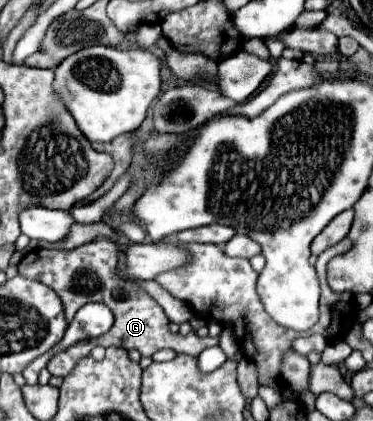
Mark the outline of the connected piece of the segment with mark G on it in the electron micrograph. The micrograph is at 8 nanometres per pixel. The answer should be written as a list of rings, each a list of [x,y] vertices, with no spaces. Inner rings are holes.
[[[101,238],[73,250],[35,248],[27,252],[25,258],[17,264],[17,270],[21,276],[43,282],[45,286],[53,288],[59,294],[67,318],[73,318],[75,312],[87,302],[103,302],[111,308],[115,316],[115,324],[111,326],[111,332],[107,332],[105,336],[79,342],[69,347],[69,350],[53,356],[51,362],[47,364],[47,370],[53,376],[67,376],[81,358],[89,356],[89,352],[95,346],[105,346],[105,348],[119,346],[123,350],[139,350],[141,356],[153,356],[157,350],[163,350],[163,348],[171,348],[179,354],[199,356],[205,348],[219,344],[219,338],[211,338],[211,336],[199,338],[195,332],[191,332],[189,336],[171,334],[169,318],[165,316],[163,308],[145,290],[137,288],[137,284],[115,276],[115,262],[117,262],[117,244],[109,238]]]

